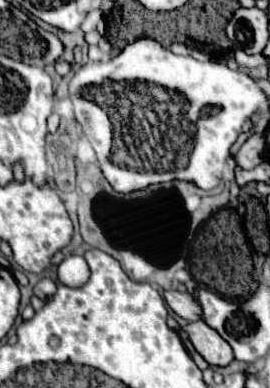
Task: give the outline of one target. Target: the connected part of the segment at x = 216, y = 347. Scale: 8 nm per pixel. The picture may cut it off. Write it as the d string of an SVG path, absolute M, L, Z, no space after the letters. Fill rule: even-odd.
M193 321L185 327L189 333L189 339L197 353L213 367L227 367L233 361L233 349L231 345L211 327L207 327L205 321Z

